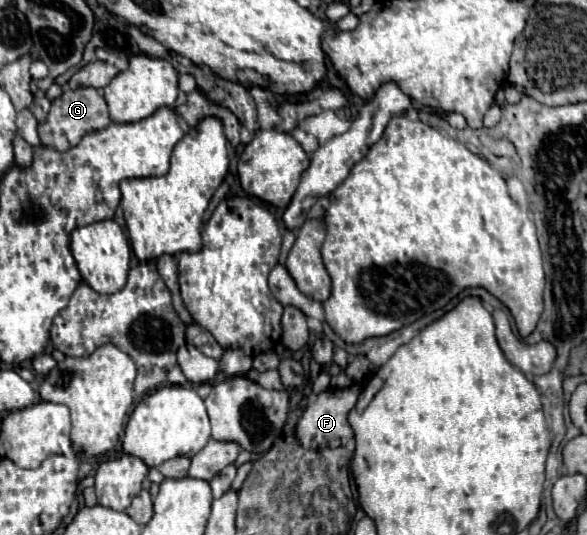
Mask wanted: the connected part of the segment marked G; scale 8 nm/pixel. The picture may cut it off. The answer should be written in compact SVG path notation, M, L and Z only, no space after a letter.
M65 88L63 94L51 102L51 110L49 110L45 122L39 122L37 130L39 130L41 144L65 152L73 146L77 146L87 132L101 130L109 124L111 124L111 120L109 120L107 102L97 90L93 90L93 88L77 88L77 90Z

